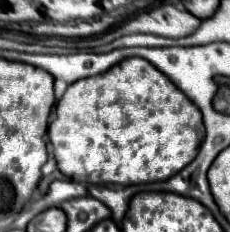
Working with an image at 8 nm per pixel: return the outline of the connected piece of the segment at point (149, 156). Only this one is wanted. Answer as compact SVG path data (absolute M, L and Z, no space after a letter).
M130 57L98 77L72 83L56 105L56 119L48 127L54 159L62 175L86 185L138 185L166 181L184 169L198 153L204 139L204 123L198 107L186 99L150 61Z

